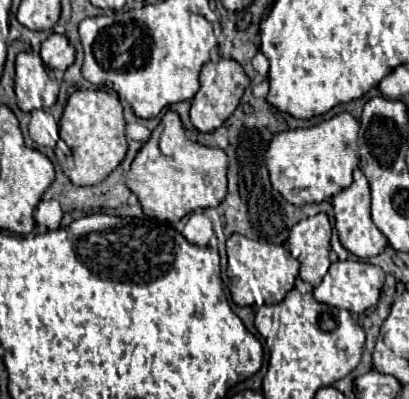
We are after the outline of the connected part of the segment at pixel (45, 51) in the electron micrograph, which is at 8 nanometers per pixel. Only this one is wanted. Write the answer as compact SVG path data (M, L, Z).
M51 34L41 44L41 58L49 68L67 70L75 60L75 48L65 34Z

